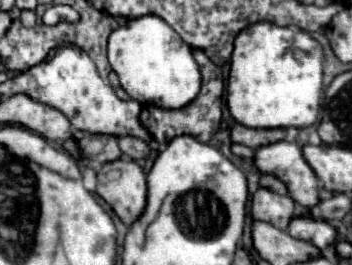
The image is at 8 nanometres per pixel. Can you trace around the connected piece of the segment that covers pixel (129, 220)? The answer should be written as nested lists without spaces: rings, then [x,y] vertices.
[[[112,161],[98,171],[96,193],[112,207],[124,225],[132,225],[146,209],[146,173],[136,161]]]

